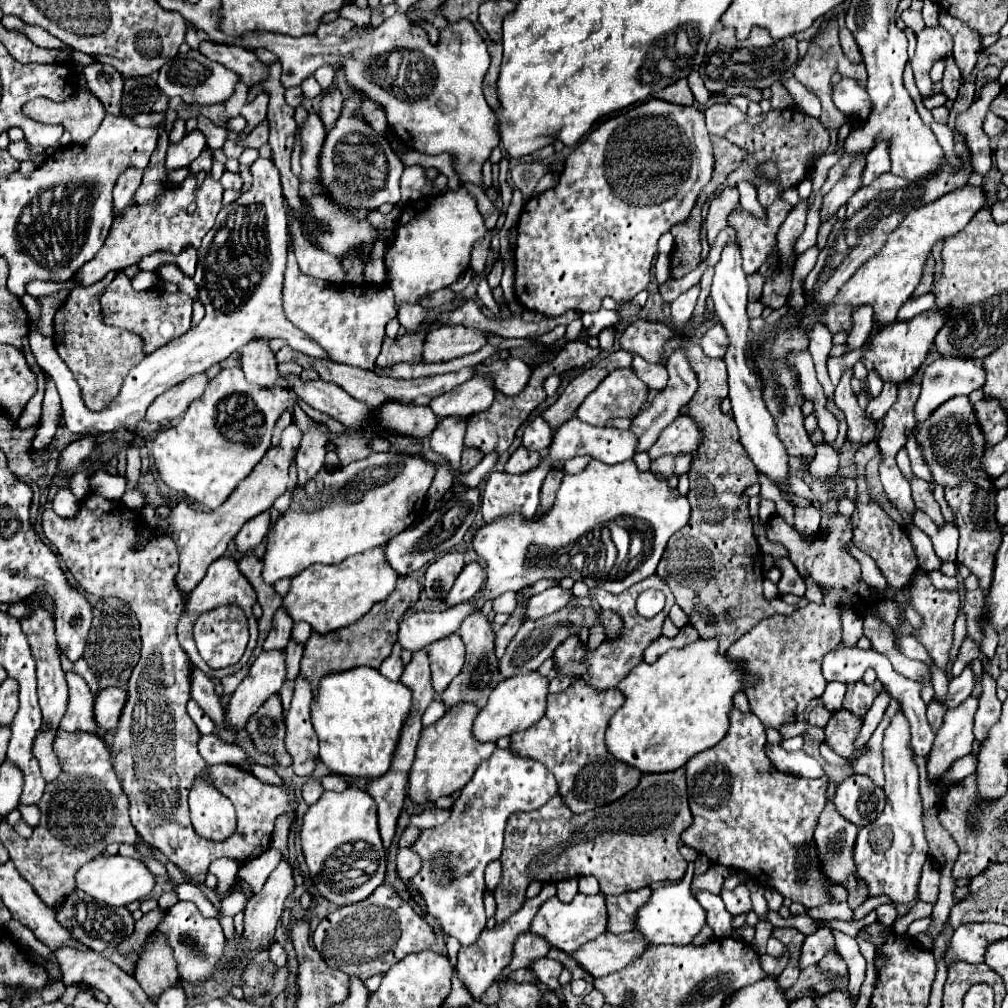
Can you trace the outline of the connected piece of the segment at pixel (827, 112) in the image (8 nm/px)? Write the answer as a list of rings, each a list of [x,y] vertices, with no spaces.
[[[831,19],[827,29],[813,41],[813,45],[809,47],[807,55],[803,57],[803,61],[799,61],[799,65],[795,67],[795,79],[799,83],[803,83],[803,87],[807,87],[807,91],[811,91],[813,95],[819,97],[821,105],[823,105],[823,113],[821,113],[821,123],[827,127],[827,129],[841,129],[841,125],[849,125],[849,129],[853,131],[855,127],[861,125],[861,119],[853,117],[853,115],[845,115],[841,113],[835,103],[833,103],[833,83],[831,83],[831,77],[833,73],[839,73],[841,77],[851,77],[855,81],[859,81],[861,87],[865,87],[867,83],[867,71],[865,71],[865,65],[863,63],[851,63],[843,51],[841,51],[841,45],[839,45],[839,27],[837,27],[837,21]]]

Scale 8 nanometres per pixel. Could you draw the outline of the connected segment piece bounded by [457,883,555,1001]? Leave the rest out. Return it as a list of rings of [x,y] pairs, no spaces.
[[[545,883],[541,893],[533,899],[527,899],[525,905],[519,909],[519,913],[515,913],[515,917],[511,917],[511,921],[507,921],[507,925],[503,927],[495,927],[495,929],[485,929],[479,937],[479,945],[471,945],[471,947],[461,947],[459,949],[459,963],[457,963],[457,975],[461,979],[461,983],[467,987],[467,991],[471,993],[471,997],[475,1001],[479,1001],[483,997],[483,993],[491,987],[491,983],[503,973],[503,969],[511,963],[513,959],[513,945],[517,941],[519,935],[527,933],[531,927],[533,917],[537,915],[539,907],[547,901],[555,897],[555,883]]]

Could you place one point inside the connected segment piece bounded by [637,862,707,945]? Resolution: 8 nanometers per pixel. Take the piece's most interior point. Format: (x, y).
(671, 915)

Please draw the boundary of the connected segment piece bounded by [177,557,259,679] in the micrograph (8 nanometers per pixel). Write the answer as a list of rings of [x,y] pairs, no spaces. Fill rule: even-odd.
[[[219,557],[215,563],[211,563],[209,565],[209,569],[207,569],[207,575],[199,581],[199,585],[189,593],[189,603],[187,603],[187,609],[183,611],[183,617],[179,619],[179,627],[177,627],[177,637],[179,637],[179,643],[181,643],[181,647],[187,651],[187,655],[189,655],[189,659],[191,659],[191,663],[197,667],[197,669],[201,669],[207,677],[211,677],[211,679],[223,679],[225,675],[231,675],[231,673],[237,673],[245,663],[247,663],[247,659],[249,659],[249,655],[251,655],[251,651],[253,651],[253,647],[255,647],[255,643],[257,643],[257,619],[253,617],[253,611],[251,611],[251,607],[257,603],[257,595],[255,595],[255,589],[253,589],[253,585],[249,583],[249,579],[239,571],[239,567],[237,567],[237,563],[235,563],[235,559],[233,557]],[[223,603],[235,603],[235,605],[239,605],[243,611],[245,611],[245,615],[247,615],[247,621],[249,621],[249,631],[251,631],[251,639],[249,639],[249,645],[247,645],[247,651],[245,651],[245,655],[241,657],[241,661],[239,663],[235,663],[233,667],[227,667],[227,669],[221,669],[221,671],[213,671],[213,669],[209,669],[207,667],[207,663],[199,657],[199,651],[197,651],[197,647],[195,647],[195,639],[191,637],[193,633],[191,633],[191,629],[193,629],[193,621],[195,621],[195,617],[199,615],[199,613],[203,613],[203,611],[207,611],[207,609],[213,609],[213,607],[217,607],[217,605],[223,605]]]

